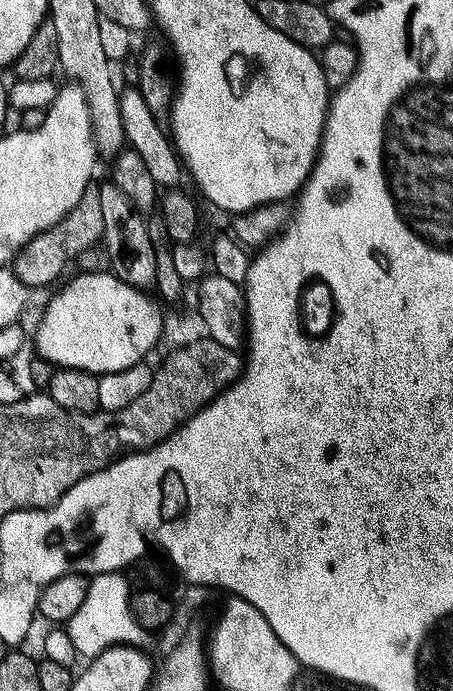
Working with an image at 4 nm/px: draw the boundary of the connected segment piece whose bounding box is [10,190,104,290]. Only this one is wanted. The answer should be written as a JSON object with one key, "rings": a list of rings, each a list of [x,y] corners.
{"rings":[[[89,190],[58,223],[30,238],[30,242],[26,242],[26,246],[22,246],[17,252],[16,259],[12,261],[10,267],[29,290],[44,288],[63,274],[67,264],[74,263],[83,252],[90,251],[96,243],[99,245],[103,235],[100,193]]]}

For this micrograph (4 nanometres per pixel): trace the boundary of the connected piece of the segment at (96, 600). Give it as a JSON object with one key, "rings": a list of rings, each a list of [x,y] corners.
{"rings":[[[101,572],[89,579],[82,607],[66,625],[69,637],[81,657],[95,658],[104,653],[107,648],[115,648],[117,644],[138,646],[144,642],[142,640],[146,638],[146,633],[138,626],[130,610],[129,595],[130,583],[128,584],[127,578],[120,572]]]}

